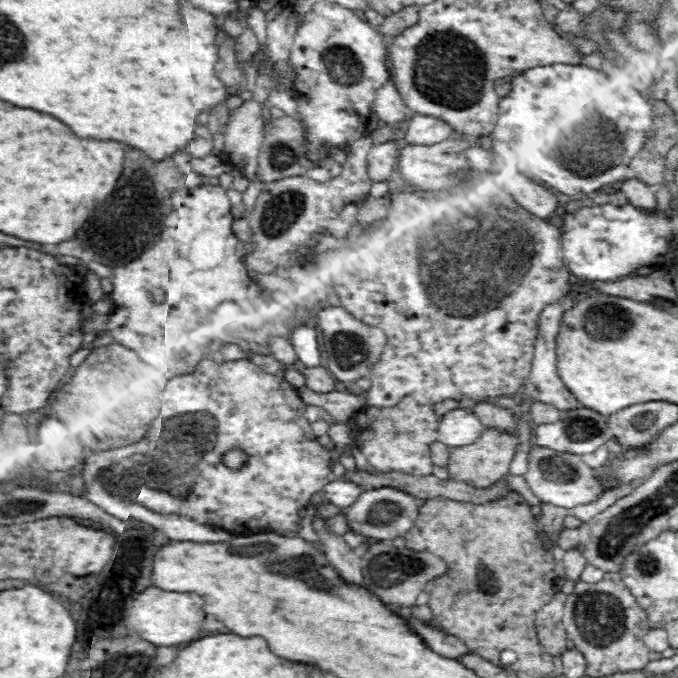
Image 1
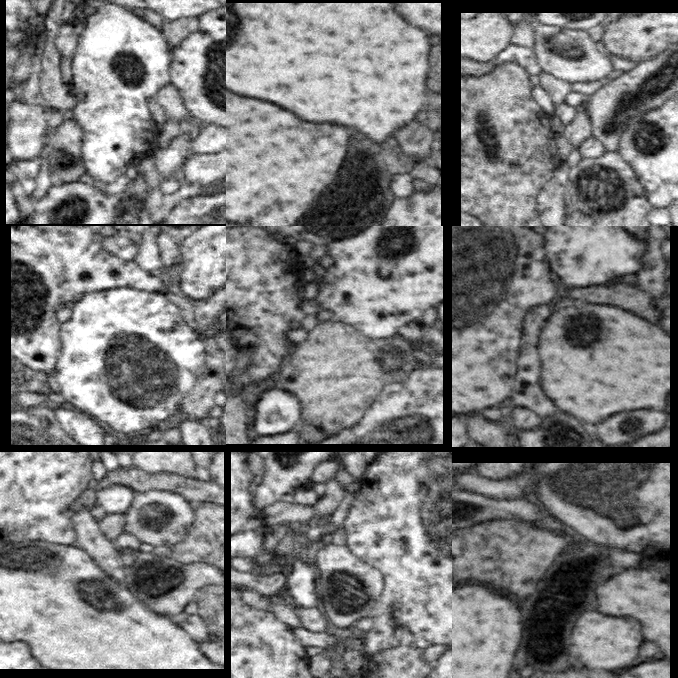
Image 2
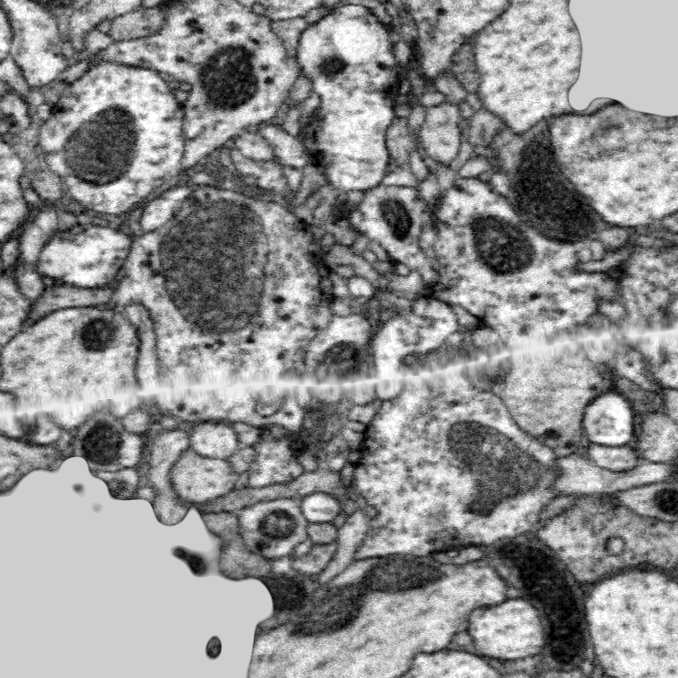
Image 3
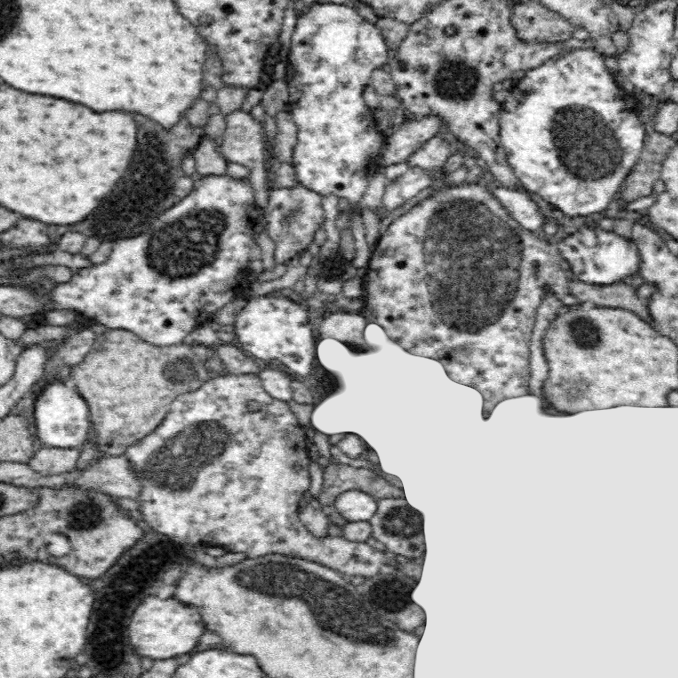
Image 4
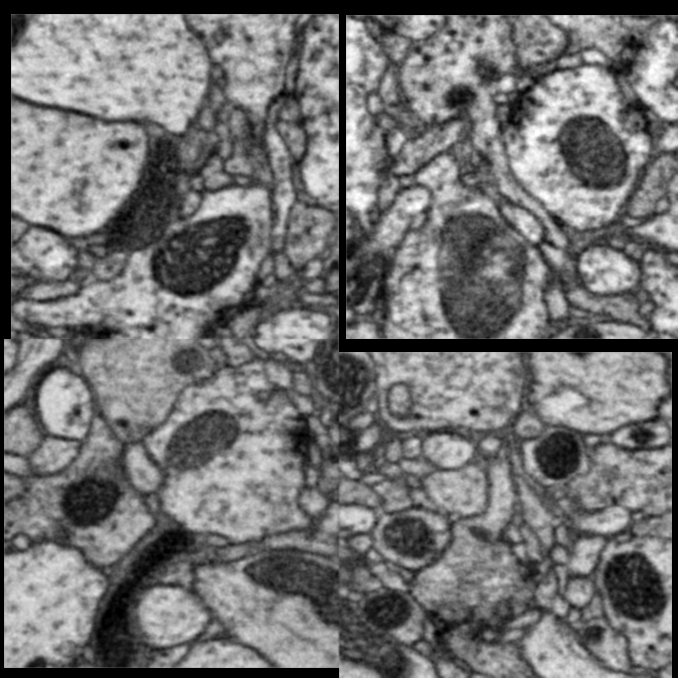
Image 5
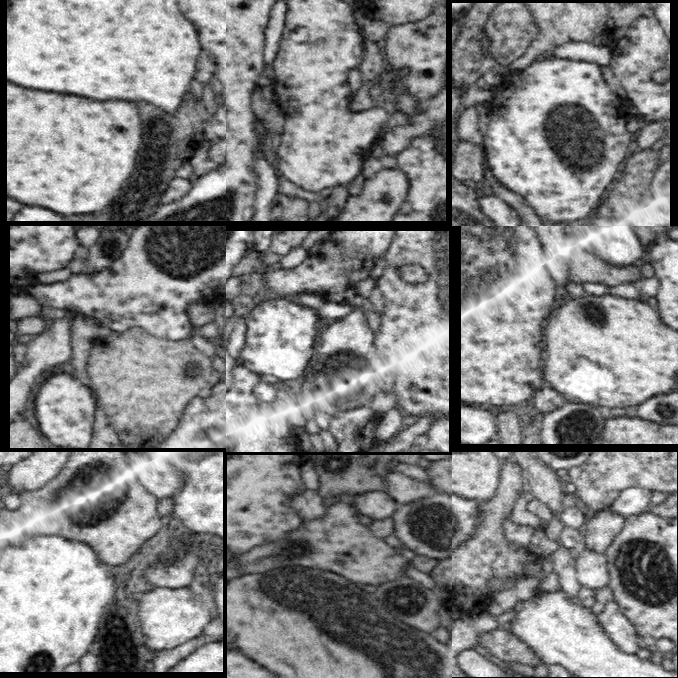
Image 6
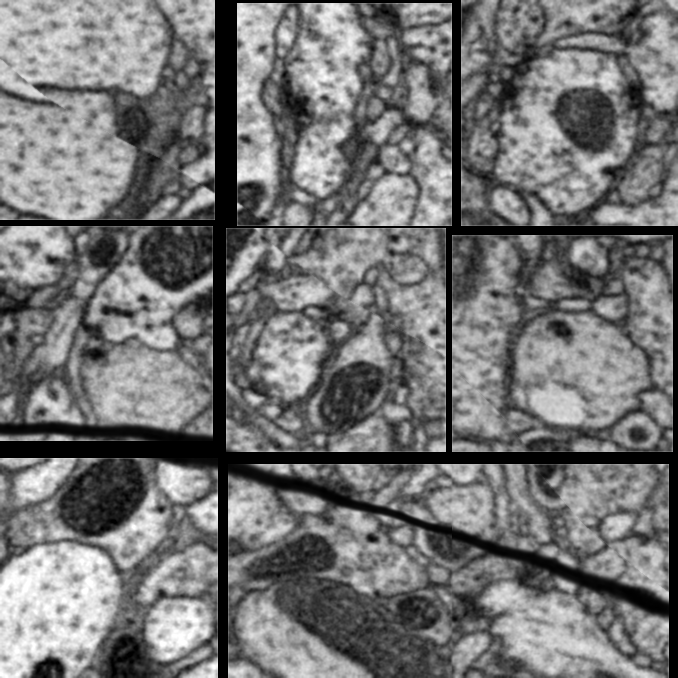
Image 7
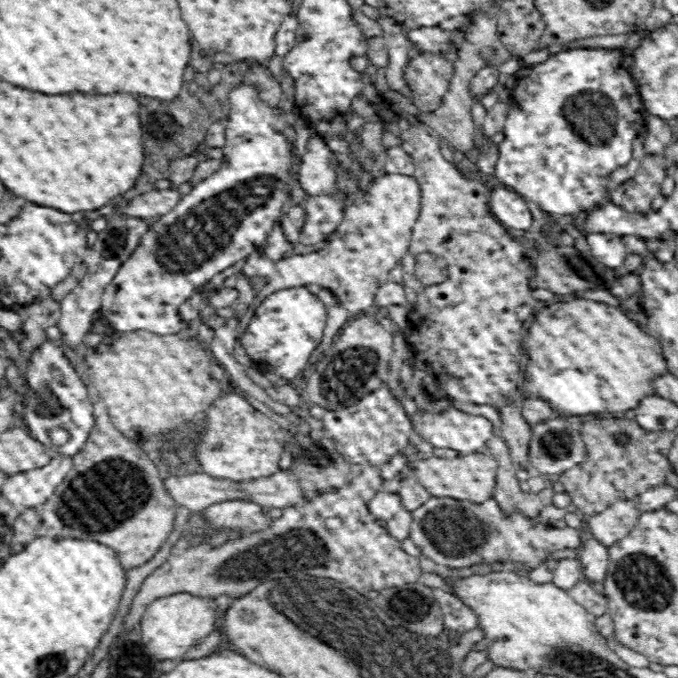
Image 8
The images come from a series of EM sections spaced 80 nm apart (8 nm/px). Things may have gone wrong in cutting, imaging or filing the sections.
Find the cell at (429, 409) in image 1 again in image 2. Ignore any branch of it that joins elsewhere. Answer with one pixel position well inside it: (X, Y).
(395, 677)

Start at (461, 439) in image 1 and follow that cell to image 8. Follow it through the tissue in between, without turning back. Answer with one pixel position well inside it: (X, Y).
(453, 429)

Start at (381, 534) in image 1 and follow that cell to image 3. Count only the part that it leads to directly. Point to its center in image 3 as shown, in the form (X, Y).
(273, 529)

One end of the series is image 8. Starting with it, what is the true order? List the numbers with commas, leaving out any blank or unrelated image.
8, 7, 6, 5, 4, 3, 2, 1

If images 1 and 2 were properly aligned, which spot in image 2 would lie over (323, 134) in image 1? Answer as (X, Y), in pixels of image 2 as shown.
(107, 139)

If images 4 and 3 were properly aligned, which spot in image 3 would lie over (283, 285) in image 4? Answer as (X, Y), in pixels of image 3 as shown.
(401, 284)

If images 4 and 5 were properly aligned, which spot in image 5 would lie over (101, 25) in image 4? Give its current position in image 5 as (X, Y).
(111, 39)

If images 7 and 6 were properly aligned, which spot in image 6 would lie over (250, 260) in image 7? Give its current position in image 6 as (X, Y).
(239, 247)

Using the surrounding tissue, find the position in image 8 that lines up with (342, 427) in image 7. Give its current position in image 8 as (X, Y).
(341, 406)

